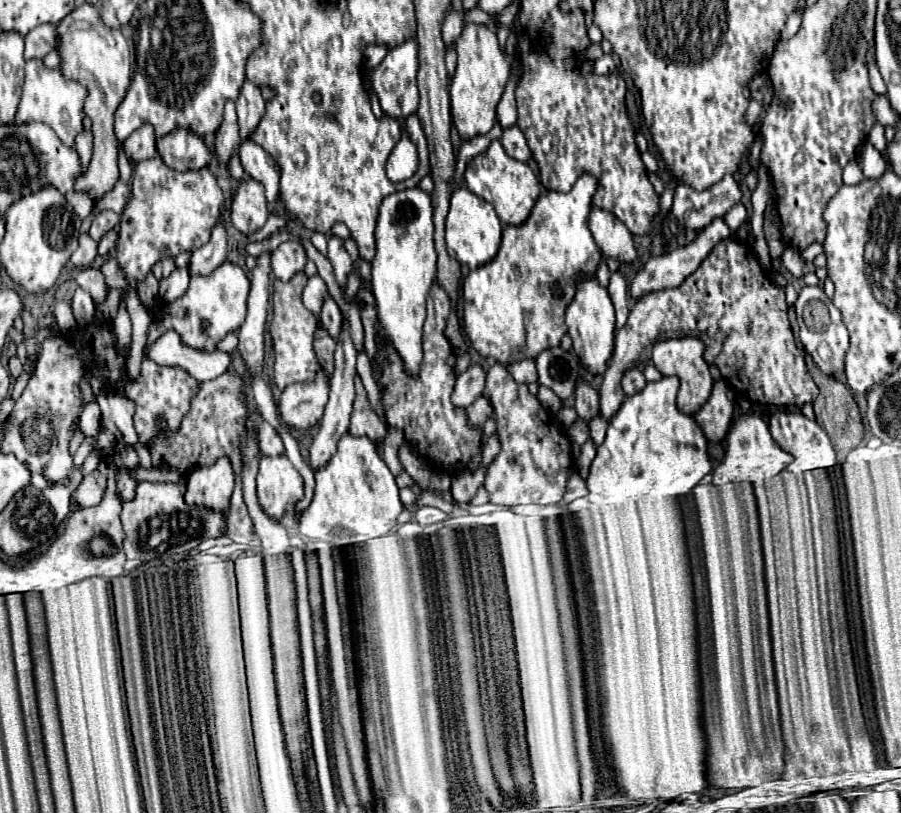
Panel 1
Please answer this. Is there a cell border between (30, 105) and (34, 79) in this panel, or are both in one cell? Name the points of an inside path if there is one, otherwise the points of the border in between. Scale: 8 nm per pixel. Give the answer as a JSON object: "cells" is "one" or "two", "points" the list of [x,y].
{"cells":"one","points":[[30,92]]}

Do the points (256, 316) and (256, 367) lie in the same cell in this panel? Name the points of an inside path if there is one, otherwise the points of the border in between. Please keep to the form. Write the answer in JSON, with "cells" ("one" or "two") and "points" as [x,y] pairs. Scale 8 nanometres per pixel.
{"cells":"one","points":[[256,356]]}

